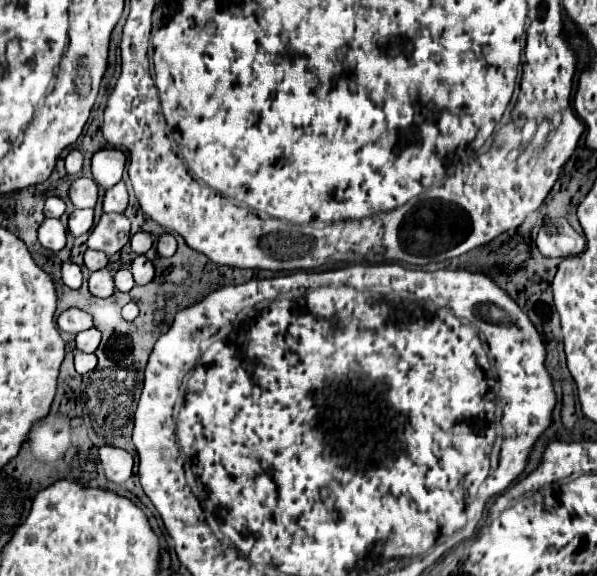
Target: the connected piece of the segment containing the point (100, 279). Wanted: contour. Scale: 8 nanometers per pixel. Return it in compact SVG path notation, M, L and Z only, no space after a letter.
M108 270L92 272L88 278L88 290L92 296L98 296L98 298L112 296L114 294L114 280L112 280L110 272Z

